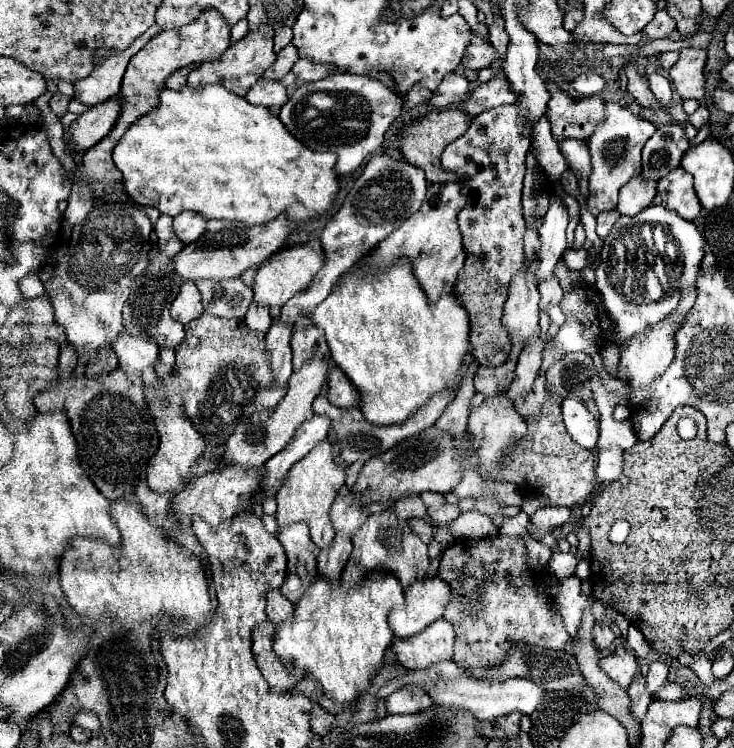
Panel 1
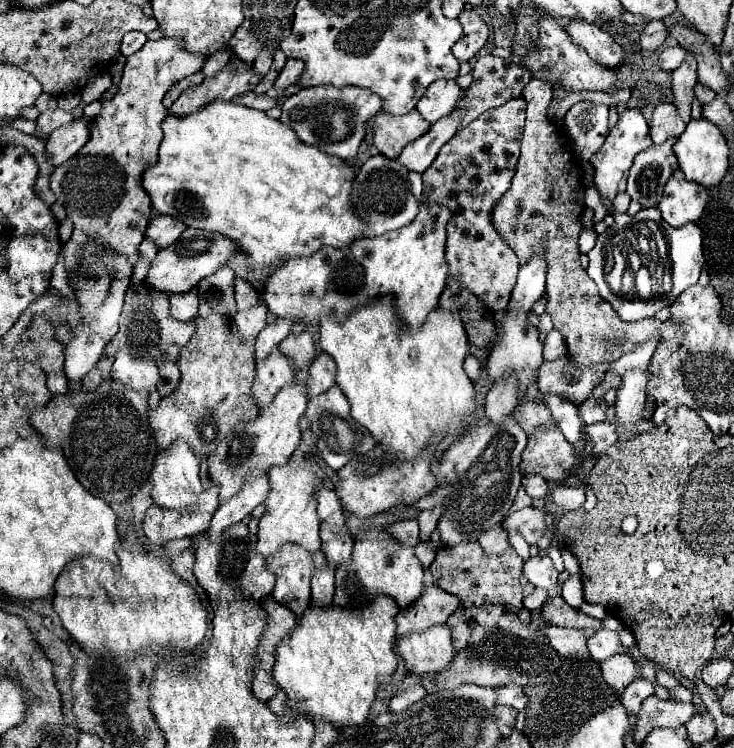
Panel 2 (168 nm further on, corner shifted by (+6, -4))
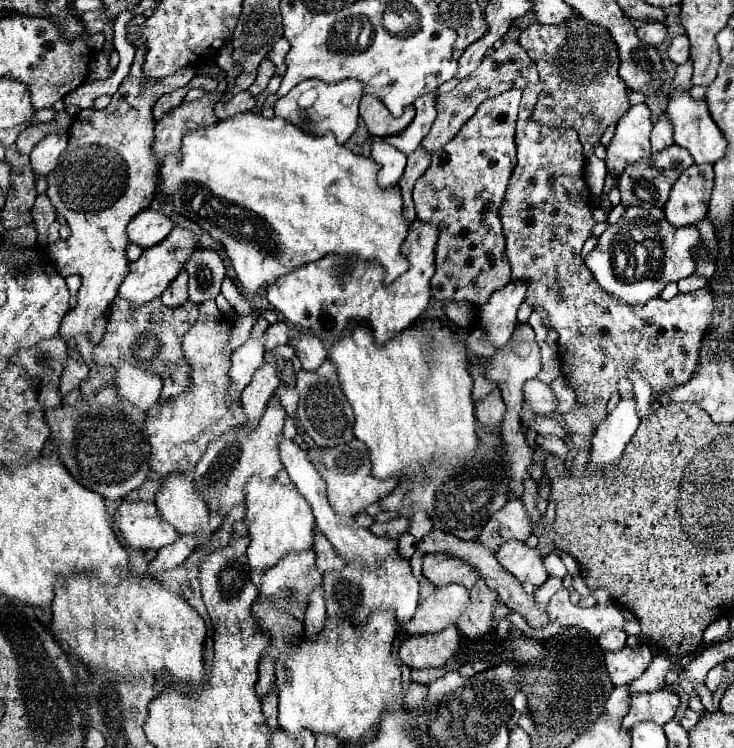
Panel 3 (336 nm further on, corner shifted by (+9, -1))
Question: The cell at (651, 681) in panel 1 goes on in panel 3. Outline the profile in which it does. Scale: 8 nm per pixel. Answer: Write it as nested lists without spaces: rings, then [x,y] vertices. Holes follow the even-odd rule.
[[[614,687],[614,691],[610,693],[610,697],[604,705],[604,713],[612,719],[624,717],[628,713],[628,699],[630,699],[628,687]]]

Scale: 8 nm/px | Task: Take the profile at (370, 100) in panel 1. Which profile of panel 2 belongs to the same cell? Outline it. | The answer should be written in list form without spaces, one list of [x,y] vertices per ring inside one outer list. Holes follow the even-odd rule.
[[[325,84],[315,88],[303,88],[301,92],[289,96],[281,108],[283,114],[279,120],[291,126],[301,142],[347,162],[355,158],[359,144],[365,138],[367,120],[381,112],[381,98],[371,94],[371,90],[357,86],[337,88],[333,84]]]

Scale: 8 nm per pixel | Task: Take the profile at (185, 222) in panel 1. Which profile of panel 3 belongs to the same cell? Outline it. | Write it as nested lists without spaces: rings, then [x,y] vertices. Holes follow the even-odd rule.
[[[154,209],[140,211],[126,227],[130,243],[136,243],[140,247],[152,247],[154,243],[160,243],[170,231],[172,231],[172,221]]]

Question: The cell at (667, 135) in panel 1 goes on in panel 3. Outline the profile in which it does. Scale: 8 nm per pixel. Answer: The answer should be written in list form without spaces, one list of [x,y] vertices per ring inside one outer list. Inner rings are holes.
[[[672,145],[658,155],[652,155],[648,159],[640,159],[640,161],[628,165],[624,169],[620,181],[618,181],[618,189],[620,189],[620,195],[622,195],[622,205],[624,207],[644,207],[644,209],[660,207],[662,209],[668,201],[668,195],[670,195],[670,189],[672,189],[674,181],[692,163],[694,163],[694,159],[684,147]]]

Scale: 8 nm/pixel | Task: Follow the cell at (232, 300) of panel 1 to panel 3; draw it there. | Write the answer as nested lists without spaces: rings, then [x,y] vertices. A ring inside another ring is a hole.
[[[196,247],[186,261],[188,271],[188,295],[196,303],[216,299],[224,279],[224,263],[214,249]]]

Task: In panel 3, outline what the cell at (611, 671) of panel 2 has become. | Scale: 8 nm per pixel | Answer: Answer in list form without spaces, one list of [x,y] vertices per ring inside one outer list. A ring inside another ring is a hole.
[[[650,645],[624,647],[616,653],[606,653],[606,667],[614,685],[628,685],[638,679],[652,661]]]

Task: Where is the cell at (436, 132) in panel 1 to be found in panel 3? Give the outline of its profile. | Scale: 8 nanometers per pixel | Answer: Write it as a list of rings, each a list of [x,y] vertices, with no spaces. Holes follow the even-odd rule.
[[[364,95],[360,99],[360,117],[366,121],[370,135],[388,137],[388,135],[396,135],[398,131],[410,125],[414,117],[414,105],[408,105],[404,113],[394,119],[394,115],[380,99],[376,99],[374,95]]]

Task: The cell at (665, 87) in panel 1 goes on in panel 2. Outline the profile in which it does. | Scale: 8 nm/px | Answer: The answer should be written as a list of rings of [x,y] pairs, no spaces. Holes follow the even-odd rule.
[[[657,104],[651,120],[651,138],[655,144],[663,144],[669,138],[677,138],[683,134],[685,122],[679,118],[677,108],[673,104]]]

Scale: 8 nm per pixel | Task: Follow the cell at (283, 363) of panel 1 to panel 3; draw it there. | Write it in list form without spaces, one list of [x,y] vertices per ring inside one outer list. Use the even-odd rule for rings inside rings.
[[[266,359],[266,363],[254,373],[252,381],[246,385],[246,389],[242,391],[240,403],[242,409],[248,417],[246,427],[252,429],[256,427],[256,423],[260,421],[260,415],[264,413],[270,395],[274,393],[274,389],[280,385],[280,377],[276,371],[276,361],[274,359]]]

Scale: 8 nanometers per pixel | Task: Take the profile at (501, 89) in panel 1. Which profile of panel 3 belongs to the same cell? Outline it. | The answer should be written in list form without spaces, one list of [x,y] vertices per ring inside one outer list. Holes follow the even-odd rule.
[[[418,147],[412,155],[408,155],[408,165],[406,165],[406,169],[404,169],[404,175],[402,175],[402,179],[398,181],[398,185],[402,187],[402,193],[404,193],[404,205],[406,205],[406,219],[410,219],[410,221],[414,221],[416,219],[416,213],[414,211],[410,211],[410,209],[414,209],[414,203],[412,203],[412,187],[414,187],[414,183],[416,183],[416,179],[426,171],[430,167],[430,155],[422,149],[422,147]]]

